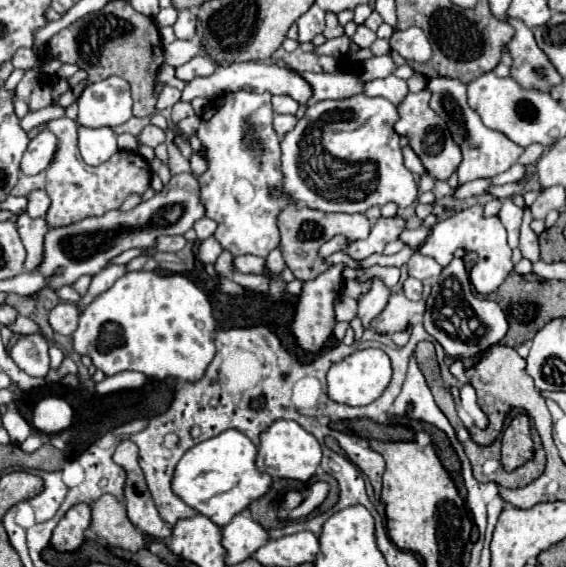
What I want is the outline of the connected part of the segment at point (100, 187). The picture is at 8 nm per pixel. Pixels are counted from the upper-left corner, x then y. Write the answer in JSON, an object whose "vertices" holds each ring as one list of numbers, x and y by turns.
{"vertices":[[67,118,51,120,47,122,47,130,51,130,59,140,53,162,47,168,45,190,51,198,51,206,45,220,49,226,69,226,73,222,79,222,81,218,101,216,109,210,119,208,127,196,143,194,149,188,151,168,141,154,119,150,109,162,99,166,87,166,77,148,77,122]]}

